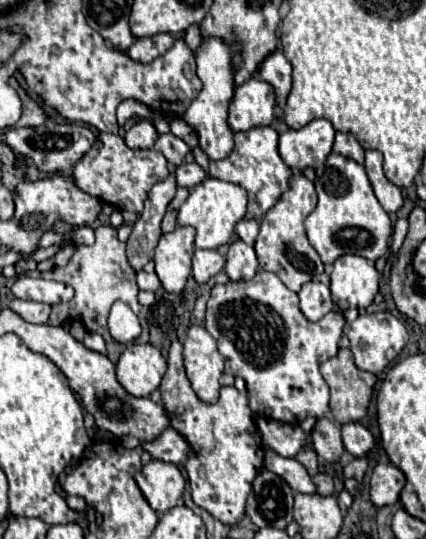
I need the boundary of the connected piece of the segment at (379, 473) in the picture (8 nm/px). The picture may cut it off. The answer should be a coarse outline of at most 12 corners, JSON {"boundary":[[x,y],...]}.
{"boundary":[[377,465],[371,475],[375,507],[393,505],[405,485],[395,465]]}

